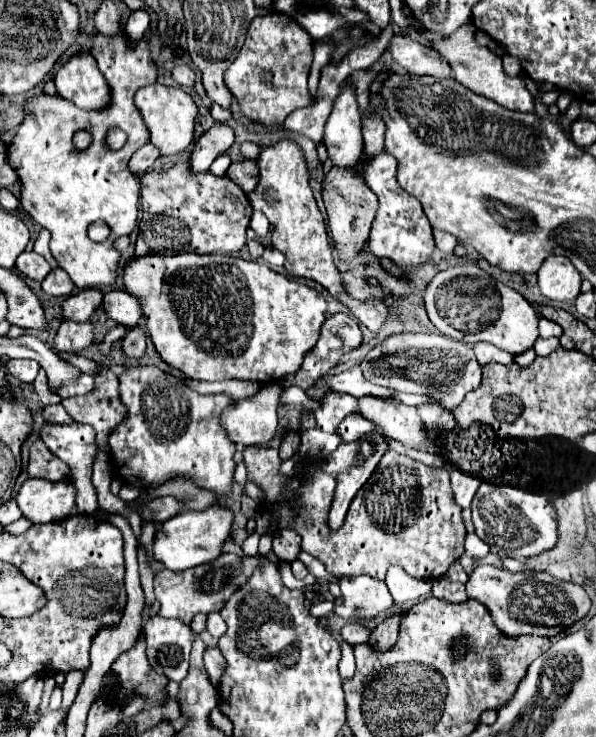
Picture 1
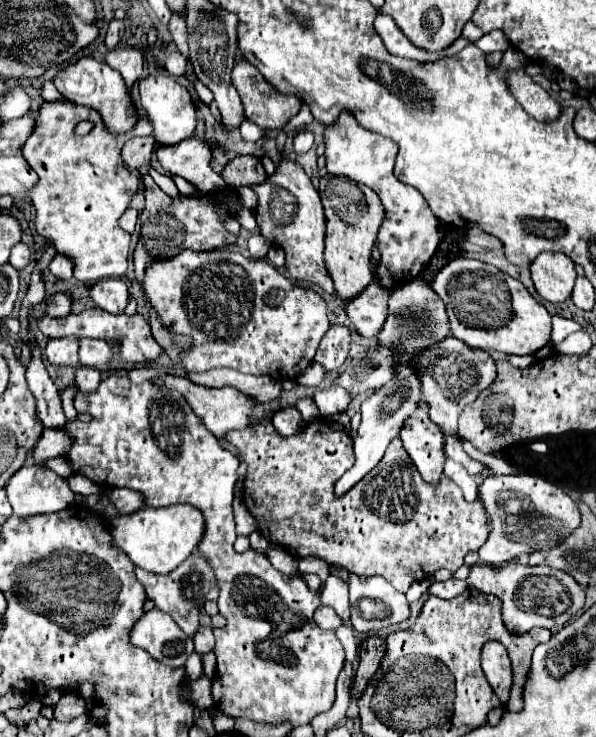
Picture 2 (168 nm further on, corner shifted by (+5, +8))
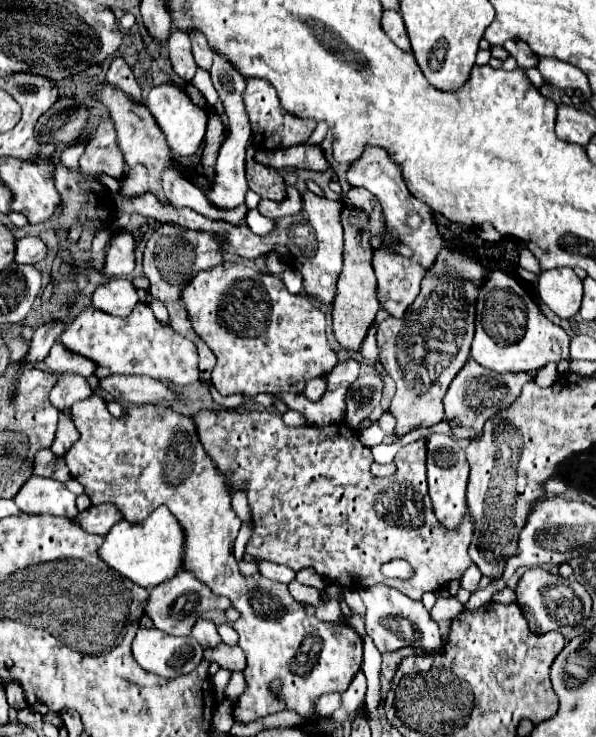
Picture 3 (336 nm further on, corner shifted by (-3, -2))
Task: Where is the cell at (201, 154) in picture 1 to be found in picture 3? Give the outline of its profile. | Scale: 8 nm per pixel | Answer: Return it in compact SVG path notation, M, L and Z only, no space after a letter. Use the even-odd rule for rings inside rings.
M169 168L163 174L163 190L173 206L189 206L207 218L217 218L217 220L223 218L223 214L205 200L201 190L189 178L185 178L177 168Z

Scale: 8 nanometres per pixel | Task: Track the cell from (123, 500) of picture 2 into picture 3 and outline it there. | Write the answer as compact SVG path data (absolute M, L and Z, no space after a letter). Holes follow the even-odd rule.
M115 504L91 506L75 518L75 522L81 524L81 528L101 536L105 536L105 532L109 532L109 528L113 528L113 524L117 524L119 520L123 520L123 514L119 508L115 508Z

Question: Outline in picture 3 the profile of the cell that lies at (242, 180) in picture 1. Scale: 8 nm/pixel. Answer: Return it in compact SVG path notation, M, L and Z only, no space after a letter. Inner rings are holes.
M252 144L246 150L246 179L249 190L259 194L261 198L281 202L285 198L285 182L275 168L263 166L255 162L256 149Z

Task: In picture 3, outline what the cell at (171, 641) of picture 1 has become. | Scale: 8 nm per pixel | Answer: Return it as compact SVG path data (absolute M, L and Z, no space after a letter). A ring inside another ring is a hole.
M139 628L133 656L147 672L177 678L193 672L203 658L203 648L191 636L177 638L157 628Z

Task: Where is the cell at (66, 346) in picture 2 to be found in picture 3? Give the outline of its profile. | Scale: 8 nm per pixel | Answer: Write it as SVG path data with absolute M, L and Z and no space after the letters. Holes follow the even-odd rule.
M61 372L57 374L57 384L51 390L51 404L69 416L69 408L77 400L89 398L93 392L87 384L87 380L73 372Z

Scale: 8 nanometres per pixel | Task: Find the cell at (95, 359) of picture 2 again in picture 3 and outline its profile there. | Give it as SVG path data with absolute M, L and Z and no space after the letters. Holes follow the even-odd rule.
M55 342L51 352L47 354L47 358L43 360L43 366L55 374L61 374L63 370L67 372L77 372L81 376L93 376L95 374L95 368L97 364L93 364L93 360L81 356L81 354L75 354L71 350L67 350L61 342Z

